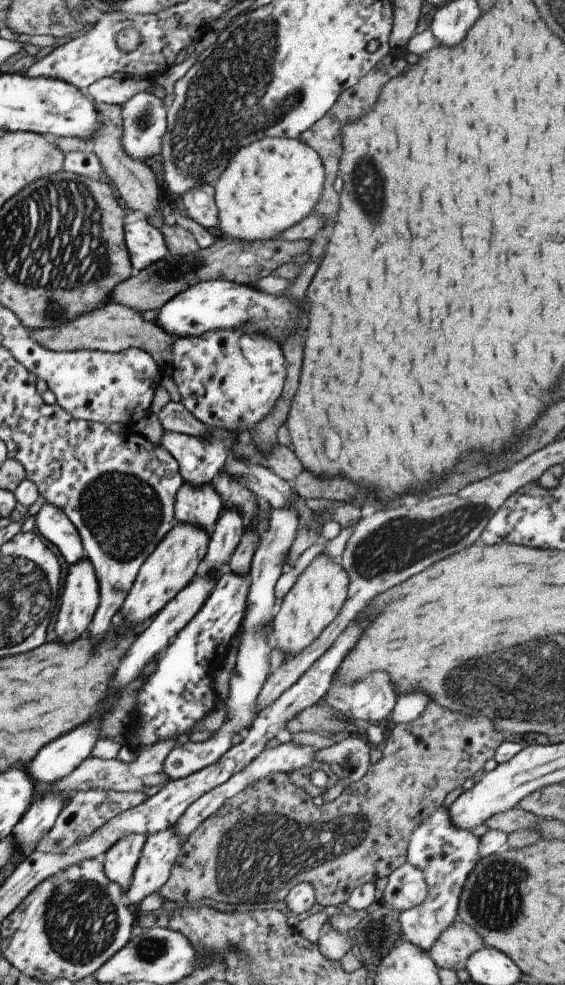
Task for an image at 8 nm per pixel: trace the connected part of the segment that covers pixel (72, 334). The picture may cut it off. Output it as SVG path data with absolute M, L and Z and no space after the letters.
M107 302L94 310L80 314L80 318L70 319L57 327L30 329L29 335L49 351L108 351L109 353L122 352L130 347L145 350L161 370L167 368L170 356L170 345L174 336L169 335L155 321L146 321L142 314L130 307Z

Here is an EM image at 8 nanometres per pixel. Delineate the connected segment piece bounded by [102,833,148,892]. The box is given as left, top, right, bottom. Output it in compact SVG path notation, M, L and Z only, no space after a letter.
M130 833L117 840L103 855L107 877L111 878L122 892L127 891L134 869L138 864L148 834Z

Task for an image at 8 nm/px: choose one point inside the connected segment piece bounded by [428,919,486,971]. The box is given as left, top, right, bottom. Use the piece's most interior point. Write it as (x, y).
(452, 950)

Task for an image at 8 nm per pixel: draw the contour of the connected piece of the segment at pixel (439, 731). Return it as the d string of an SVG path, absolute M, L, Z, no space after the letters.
M430 700L418 718L415 718L412 722L394 725L390 737L386 739L385 744L382 746L382 757L380 760L376 764L371 764L362 778L354 781L351 785L346 785L340 796L329 803L324 803L323 805L314 804L312 802L313 797L308 795L304 789L297 787L290 780L288 773L267 774L267 777L249 784L238 794L227 798L216 814L206 819L191 834L190 838L182 844L176 862L171 866L169 879L159 888L158 892L166 900L167 906L190 906L193 902L200 902L204 898L212 898L212 900L228 904L256 904L256 902L267 904L269 902L285 900L294 886L301 882L311 882L315 888L317 903L324 906L336 906L342 904L342 902L347 902L350 893L355 888L366 883L375 883L376 880L380 880L380 878L384 878L385 876L389 877L394 870L407 862L407 848L413 829L420 826L421 822L426 820L437 808L442 807L444 798L448 796L448 792L452 792L452 790L464 784L468 778L474 778L478 774L478 770L482 770L484 764L490 758L494 758L496 749L504 742L506 735L505 733L498 732L489 718L482 715L473 717L455 713L447 708L442 708L436 701Z

